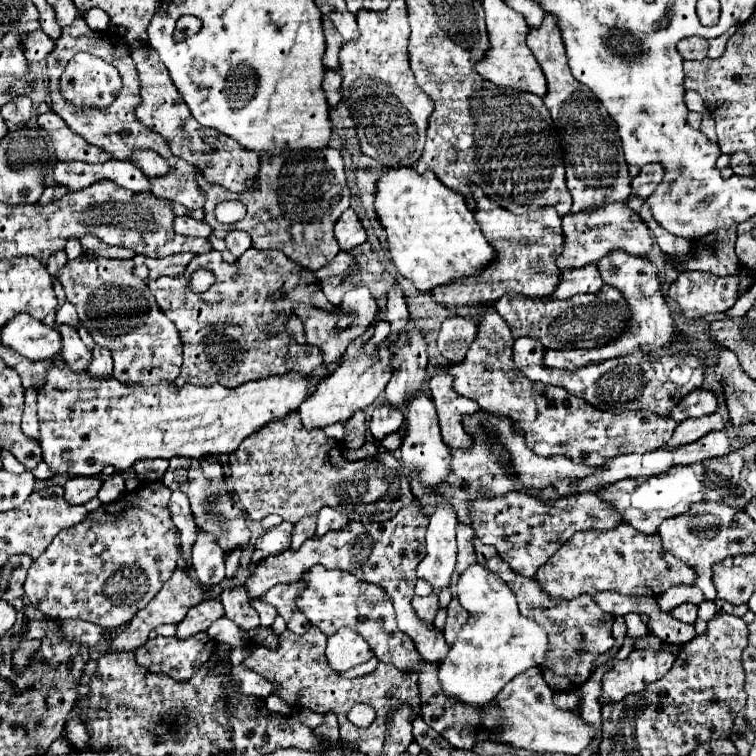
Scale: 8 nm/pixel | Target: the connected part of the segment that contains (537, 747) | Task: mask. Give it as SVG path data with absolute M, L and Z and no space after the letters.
M527 669L513 677L497 695L499 707L505 711L505 721L501 723L501 741L515 747L525 747L531 751L567 753L579 755L589 745L589 727L577 719L571 711L561 711L551 699L553 691L545 683L539 669Z

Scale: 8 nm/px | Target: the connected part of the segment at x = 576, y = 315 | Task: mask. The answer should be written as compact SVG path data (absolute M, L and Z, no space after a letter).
M603 285L601 291L589 295L575 295L565 301L541 301L529 299L519 293L505 293L495 301L497 313L507 321L511 335L533 337L545 349L593 349L615 341L623 331L629 329L631 307L619 289Z

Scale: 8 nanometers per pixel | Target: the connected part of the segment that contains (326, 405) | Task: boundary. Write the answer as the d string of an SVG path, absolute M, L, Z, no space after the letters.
M355 339L347 347L341 361L343 361L341 367L333 375L329 375L329 379L321 381L317 391L309 399L305 399L305 403L301 403L301 407L299 407L299 415L301 415L303 427L307 431L323 429L323 427L335 425L335 423L345 423L355 411L361 411L361 409L369 407L371 403L375 403L375 399L385 391L385 385L393 371L389 367L389 339L385 341L385 347L381 347L381 359L377 359L377 363L373 363L373 359L365 359L365 355L361 355L359 339Z

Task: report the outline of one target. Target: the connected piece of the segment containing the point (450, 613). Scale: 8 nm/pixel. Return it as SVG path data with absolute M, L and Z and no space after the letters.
M453 597L451 603L449 603L449 607L447 607L447 625L445 625L445 639L447 639L449 645L455 643L457 633L459 633L461 627L467 623L467 619L469 619L467 611L461 607L459 599Z

